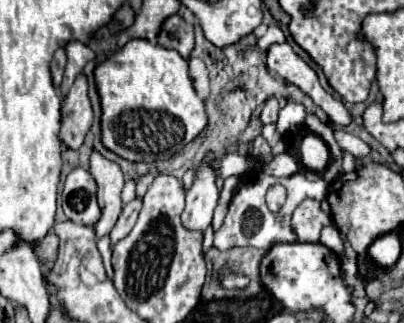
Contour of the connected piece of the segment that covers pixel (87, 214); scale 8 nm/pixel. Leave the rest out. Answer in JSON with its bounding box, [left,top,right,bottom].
[62,169,102,227]

